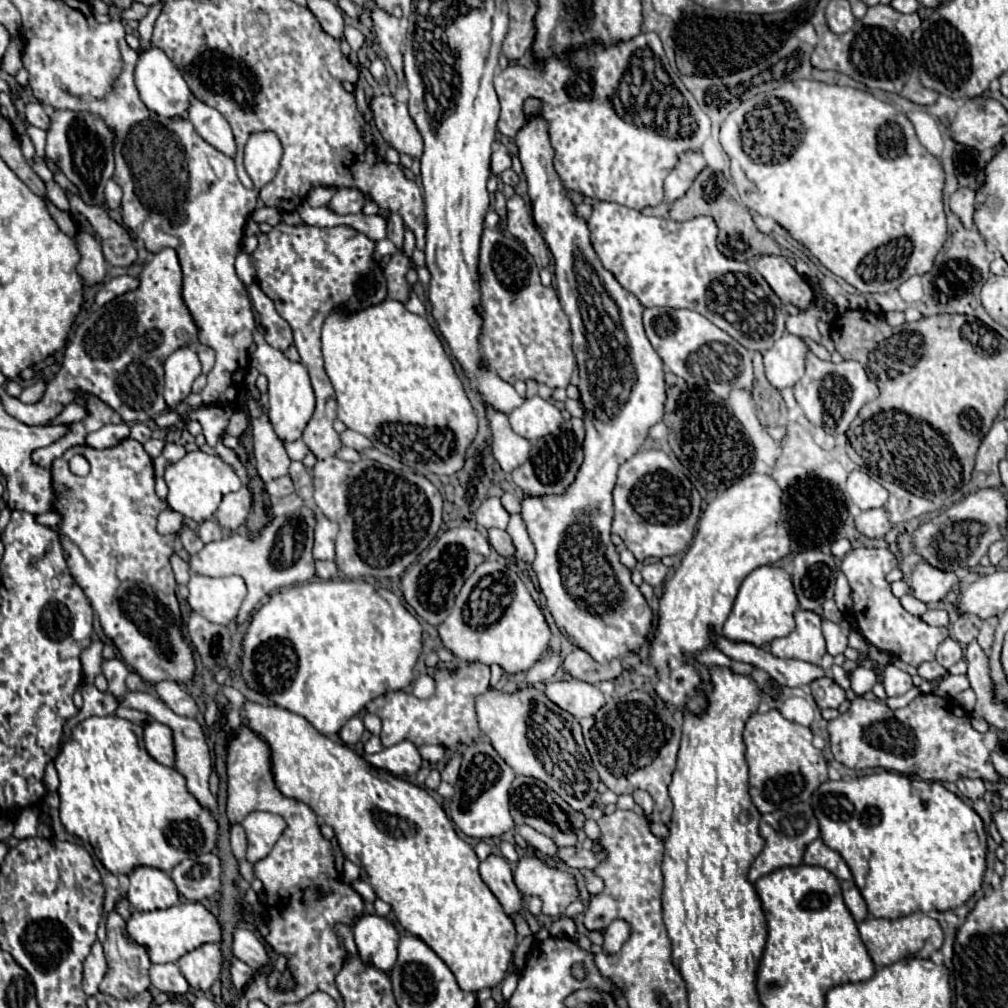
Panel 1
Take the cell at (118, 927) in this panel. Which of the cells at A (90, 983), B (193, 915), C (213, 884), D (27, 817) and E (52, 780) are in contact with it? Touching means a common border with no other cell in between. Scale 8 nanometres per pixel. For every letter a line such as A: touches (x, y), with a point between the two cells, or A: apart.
A: touches (106, 964)
B: touches (137, 942)
C: apart
D: apart
E: apart

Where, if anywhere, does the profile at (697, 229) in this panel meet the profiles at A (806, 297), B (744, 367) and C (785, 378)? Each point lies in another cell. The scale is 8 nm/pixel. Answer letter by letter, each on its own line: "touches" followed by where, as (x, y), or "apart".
A: touches (768, 284)
B: touches (705, 317)
C: touches (773, 343)

